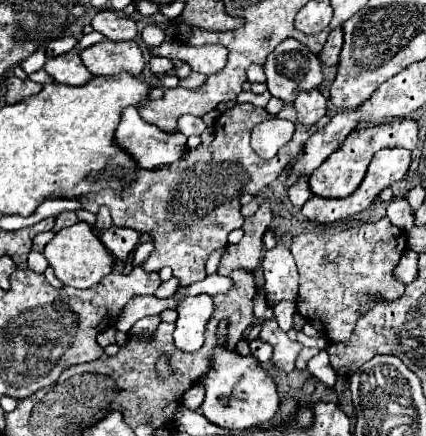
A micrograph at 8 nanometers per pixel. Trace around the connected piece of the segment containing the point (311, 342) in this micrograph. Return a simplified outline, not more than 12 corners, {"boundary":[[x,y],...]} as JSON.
{"boundary":[[298,333],[298,341],[304,347],[324,349],[327,343],[325,336],[306,337]]}

